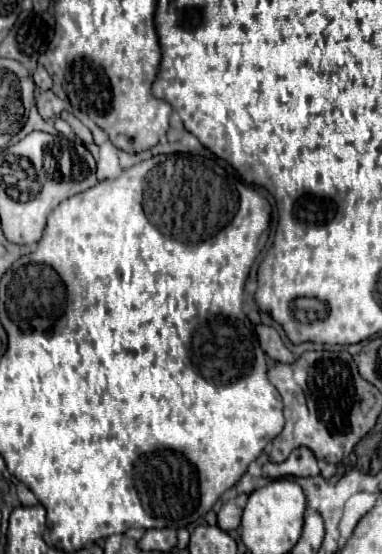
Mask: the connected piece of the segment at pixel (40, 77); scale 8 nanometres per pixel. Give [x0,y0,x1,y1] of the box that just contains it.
[32,65,52,91]

